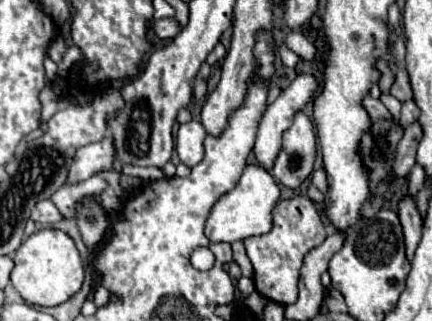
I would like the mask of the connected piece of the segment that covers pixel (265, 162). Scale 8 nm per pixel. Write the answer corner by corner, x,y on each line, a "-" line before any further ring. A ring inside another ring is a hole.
297,75
295,81
281,91
275,103
265,109
257,131
259,137
253,147
255,159
265,169
273,167
273,161
281,149
283,131
291,127
295,113
303,111
303,107
315,97
317,87
319,79
315,75

